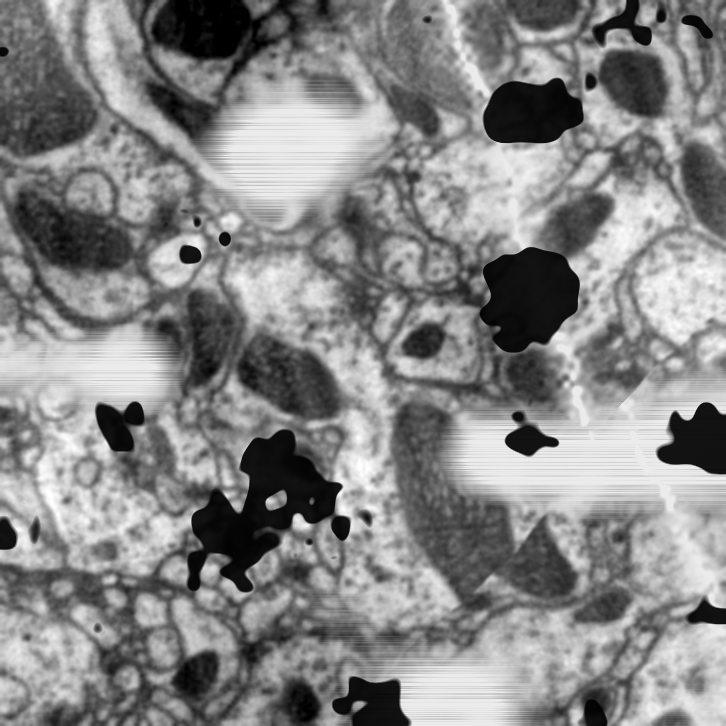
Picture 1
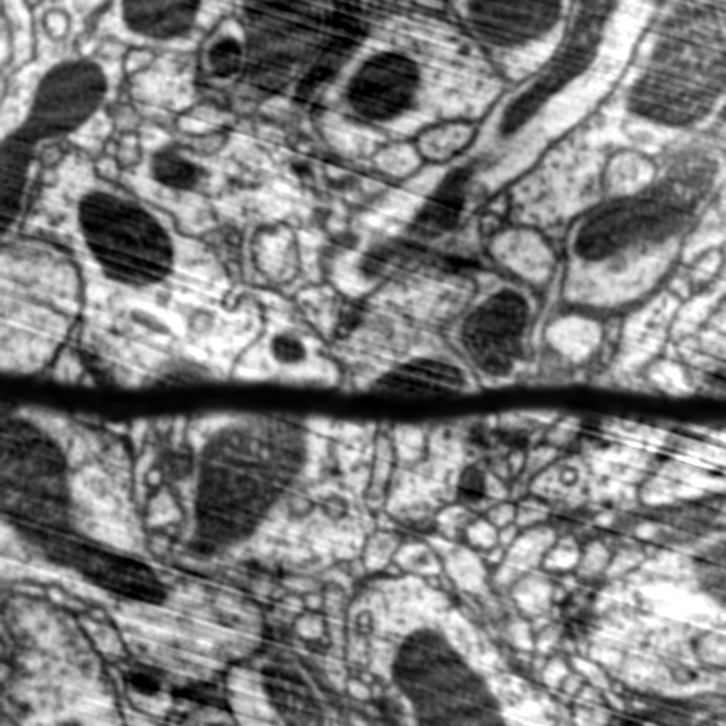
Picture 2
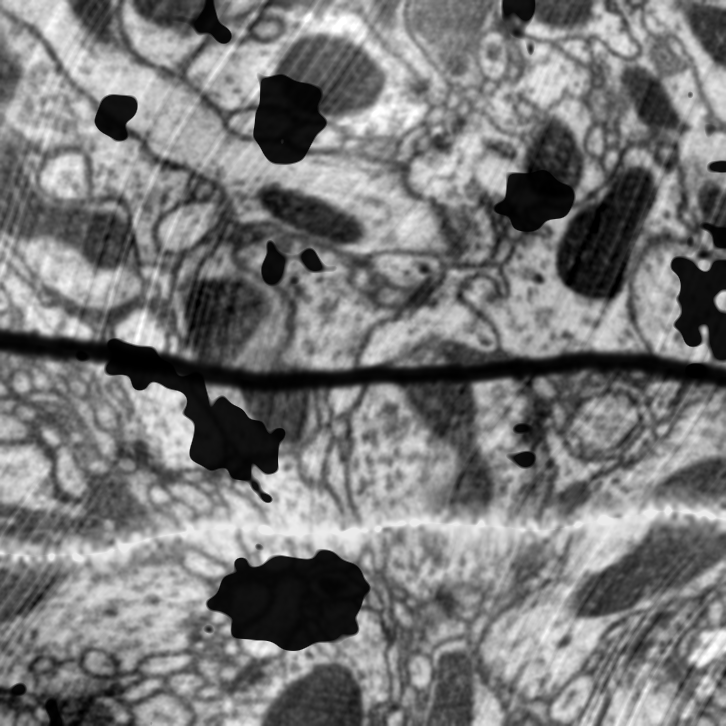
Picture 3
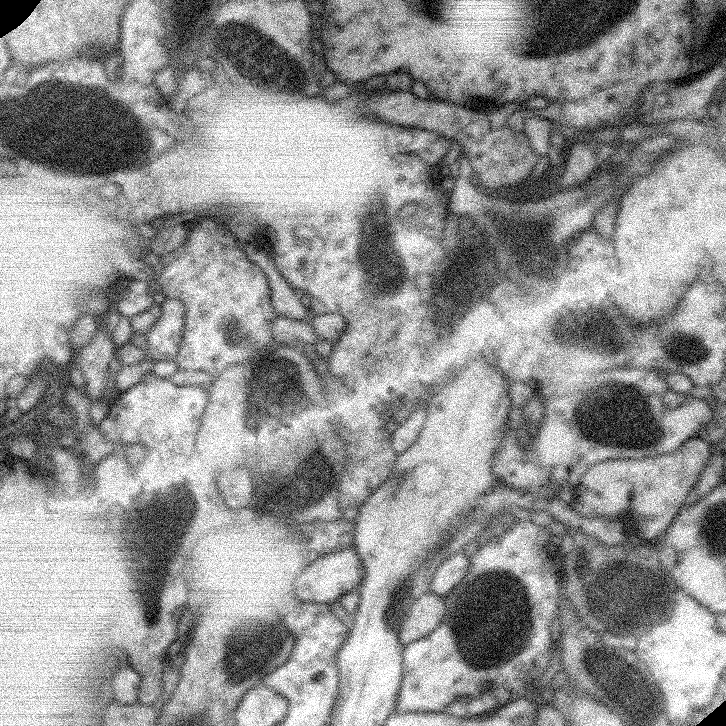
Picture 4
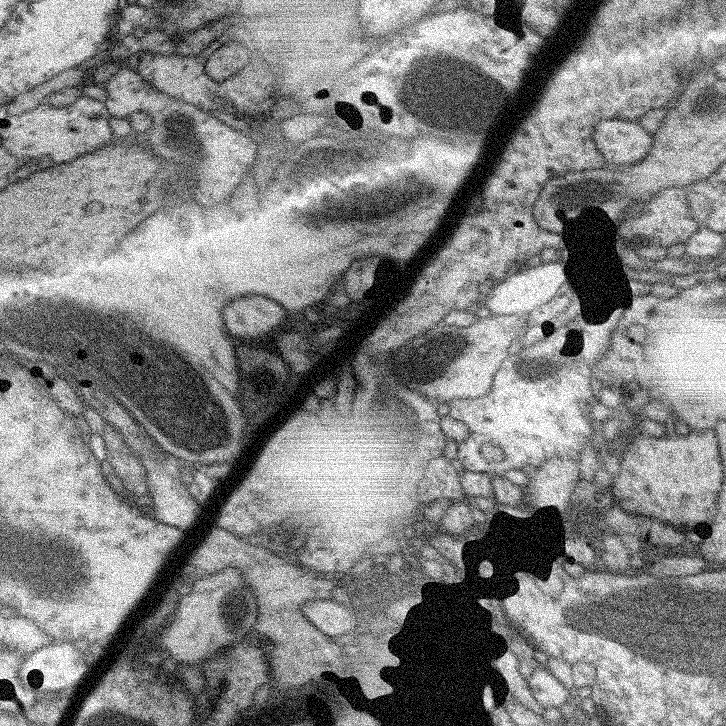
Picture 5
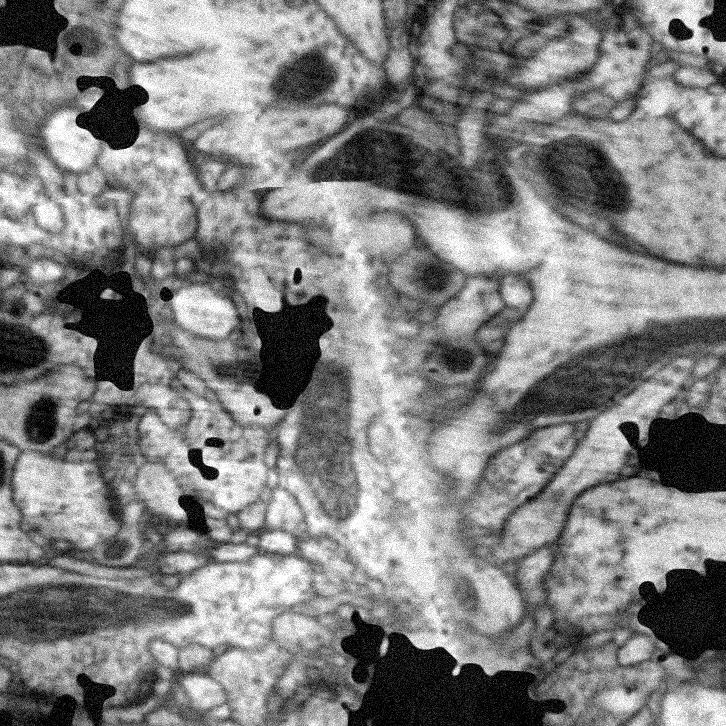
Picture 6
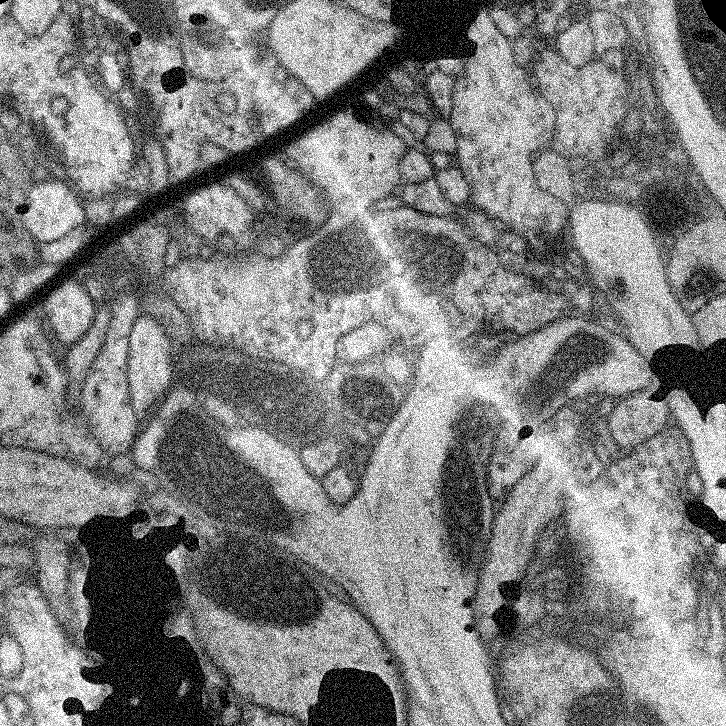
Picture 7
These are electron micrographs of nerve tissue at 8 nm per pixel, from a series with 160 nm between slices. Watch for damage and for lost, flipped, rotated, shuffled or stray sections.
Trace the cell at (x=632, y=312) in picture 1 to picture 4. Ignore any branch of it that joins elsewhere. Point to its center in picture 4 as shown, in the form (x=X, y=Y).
(x=581, y=165)

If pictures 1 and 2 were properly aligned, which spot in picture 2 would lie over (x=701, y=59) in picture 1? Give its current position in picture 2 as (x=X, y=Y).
(x=4, y=72)

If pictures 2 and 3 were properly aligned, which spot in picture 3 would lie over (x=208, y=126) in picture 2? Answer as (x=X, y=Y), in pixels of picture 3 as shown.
(x=521, y=117)

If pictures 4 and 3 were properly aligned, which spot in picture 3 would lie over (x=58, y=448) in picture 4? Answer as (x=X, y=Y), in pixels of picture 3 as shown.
(x=83, y=480)

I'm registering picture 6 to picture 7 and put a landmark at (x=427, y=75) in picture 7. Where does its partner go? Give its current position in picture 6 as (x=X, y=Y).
(x=179, y=558)

